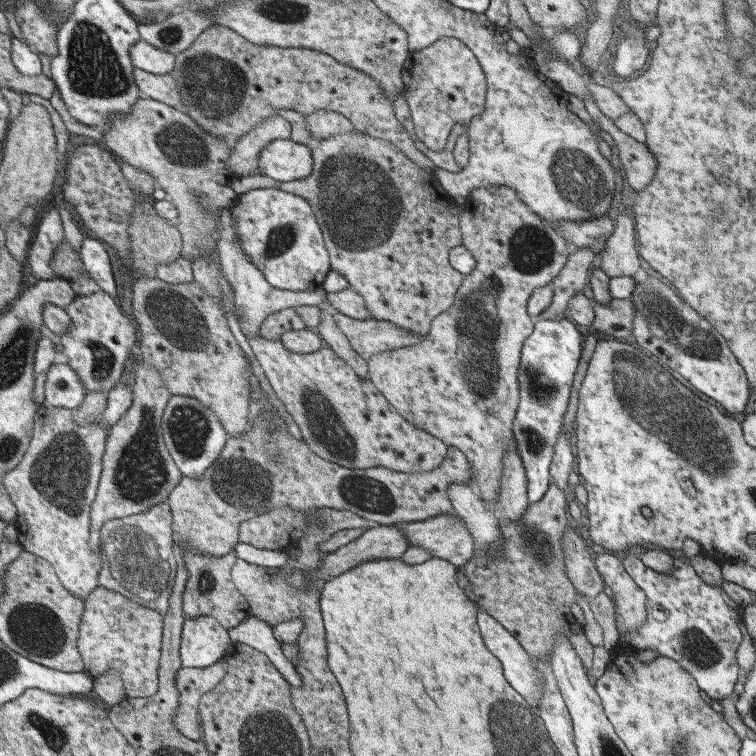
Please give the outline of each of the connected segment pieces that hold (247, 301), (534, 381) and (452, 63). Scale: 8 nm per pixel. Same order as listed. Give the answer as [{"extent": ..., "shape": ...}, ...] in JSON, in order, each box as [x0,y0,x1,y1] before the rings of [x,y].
[{"extent":[216,207,327,336],"shape":[[[229,207],[220,209],[217,221],[217,241],[216,248],[219,260],[219,271],[222,277],[228,281],[232,288],[233,296],[231,298],[236,316],[238,316],[238,325],[244,336],[258,336],[262,334],[261,326],[264,320],[274,312],[284,310],[284,308],[315,305],[317,306],[325,298],[327,293],[321,286],[314,290],[301,292],[281,290],[273,288],[265,280],[263,273],[254,265],[249,257],[240,249],[240,244],[236,239],[236,224]]]},{"extent":[514,318,581,503],"shape":[[[535,318],[536,328],[529,348],[525,348],[525,360],[521,360],[521,408],[517,408],[514,433],[516,434],[517,455],[521,459],[526,478],[525,495],[530,503],[537,502],[548,490],[548,473],[554,444],[561,430],[561,420],[567,410],[569,388],[577,362],[581,356],[581,336],[577,328],[561,320]]]},{"extent":[404,36,486,152],"shape":[[[442,36],[420,51],[410,52],[408,62],[411,62],[411,82],[406,82],[404,97],[415,135],[429,150],[439,152],[453,124],[468,124],[473,116],[483,113],[486,92],[483,72],[469,48],[449,36]]]}]

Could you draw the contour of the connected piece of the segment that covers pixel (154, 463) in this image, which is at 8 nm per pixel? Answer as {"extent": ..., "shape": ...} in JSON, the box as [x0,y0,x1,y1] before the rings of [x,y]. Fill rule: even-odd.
{"extent":[92,361,183,542],"shape":[[[138,361],[135,373],[136,381],[131,388],[134,401],[106,442],[101,488],[98,488],[92,512],[95,542],[102,541],[101,530],[107,521],[141,514],[149,507],[165,502],[169,491],[183,478],[162,439],[162,414],[171,397],[167,384],[155,367],[143,362]]]}

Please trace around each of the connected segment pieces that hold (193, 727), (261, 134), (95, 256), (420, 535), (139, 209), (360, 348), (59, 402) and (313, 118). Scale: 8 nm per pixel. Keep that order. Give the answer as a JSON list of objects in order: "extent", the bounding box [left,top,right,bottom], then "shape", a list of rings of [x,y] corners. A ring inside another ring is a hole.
[{"extent":[175,658,226,740],"shape":[[[221,658],[212,666],[203,668],[181,667],[175,676],[179,706],[176,708],[175,727],[189,740],[201,738],[198,714],[201,695],[215,689],[226,673],[226,660]]]},{"extent":[227,115,289,178],"shape":[[[280,115],[270,116],[253,126],[238,142],[231,145],[227,167],[235,178],[256,172],[260,151],[273,140],[289,139],[289,122]]]},{"extent":[81,239,119,296],"shape":[[[85,239],[81,253],[86,269],[94,282],[97,282],[103,291],[115,296],[119,288],[117,288],[117,282],[113,276],[113,266],[111,266],[113,262],[111,262],[111,256],[109,256],[105,244],[99,242],[99,239]]]},{"extent":[401,515,474,569],"shape":[[[437,515],[415,523],[401,524],[409,546],[423,548],[459,569],[472,557],[474,540],[460,516]]]},{"extent":[121,161,182,278],"shape":[[[121,161],[121,170],[125,173],[130,185],[141,194],[140,204],[135,206],[135,212],[129,222],[129,238],[131,238],[131,266],[137,277],[148,275],[149,278],[156,277],[156,266],[173,262],[180,256],[182,240],[180,232],[175,228],[173,222],[169,222],[157,215],[153,208],[154,198],[152,196],[154,178],[145,170],[135,168],[128,162]]]},{"extent":[331,311,424,361],"shape":[[[336,311],[331,317],[344,332],[351,349],[366,361],[380,352],[411,346],[424,339],[424,335],[409,332],[387,321],[353,319]]]},{"extent":[45,363,87,409],"shape":[[[53,363],[45,381],[45,404],[78,409],[84,403],[87,394],[80,373],[75,372],[68,363]]]},{"extent":[305,110,357,142],"shape":[[[317,110],[311,114],[305,114],[307,132],[317,142],[321,139],[329,139],[334,135],[357,132],[354,126],[339,112]]]}]

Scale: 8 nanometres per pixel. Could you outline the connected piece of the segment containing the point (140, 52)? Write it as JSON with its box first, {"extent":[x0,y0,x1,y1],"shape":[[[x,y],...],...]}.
{"extent":[131,40,174,74],"shape":[[[140,40],[135,43],[131,53],[135,67],[149,74],[167,74],[174,68],[174,55],[151,46],[147,41]]]}

